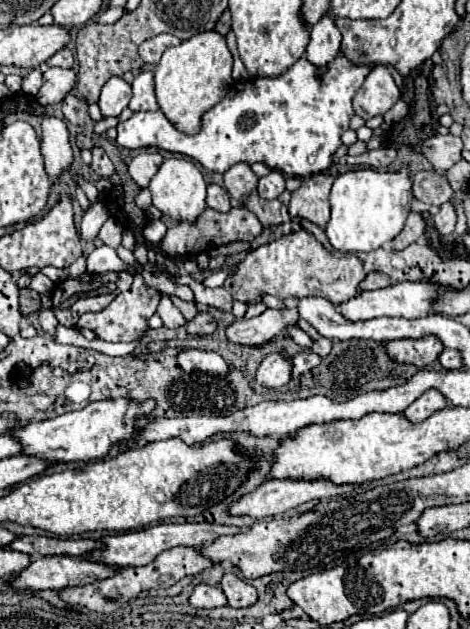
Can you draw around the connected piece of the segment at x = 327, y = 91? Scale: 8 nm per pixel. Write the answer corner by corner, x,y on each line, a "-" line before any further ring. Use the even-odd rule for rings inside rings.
338,54
330,64
326,64
324,70
308,62
306,58
300,58
286,74
278,78
250,78
248,86
236,86
232,90
232,98
226,96
224,102
218,102
214,108
202,114
200,132
186,134
178,130
162,110
158,112
134,112
134,116
126,122
120,122
116,126
118,130
118,146
124,148
144,148
144,146
156,146
168,152
190,156
192,160
200,162
206,170
224,174
228,168
232,168
238,162
254,164
262,162
272,170
280,170
288,176
308,176
316,172
328,170
332,164
332,154
342,146
342,132
348,130
348,124
354,116
352,110
352,98
356,90
362,86
366,76
376,64
354,64
344,54

